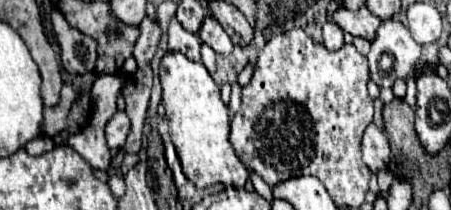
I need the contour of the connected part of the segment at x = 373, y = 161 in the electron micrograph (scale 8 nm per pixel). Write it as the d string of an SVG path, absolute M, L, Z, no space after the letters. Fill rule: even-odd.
M370 124L362 138L362 158L364 164L376 174L378 170L384 170L390 164L390 144L386 134L376 128L376 124Z

